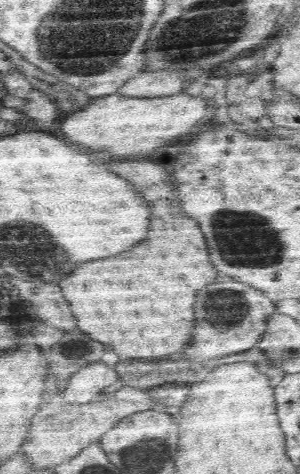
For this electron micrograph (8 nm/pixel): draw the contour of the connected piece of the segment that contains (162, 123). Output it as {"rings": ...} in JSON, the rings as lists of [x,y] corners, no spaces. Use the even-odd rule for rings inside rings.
{"rings":[[[117,91],[113,95],[95,98],[81,111],[67,114],[60,126],[61,133],[73,143],[87,145],[93,153],[135,157],[167,145],[191,127],[200,128],[209,116],[208,103],[201,96],[191,97],[183,92],[163,98],[135,99]]]}

